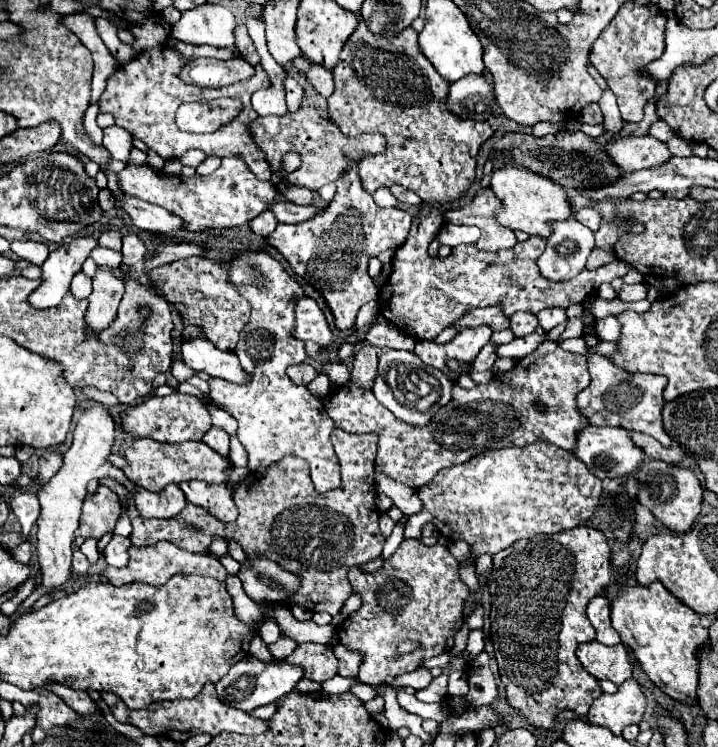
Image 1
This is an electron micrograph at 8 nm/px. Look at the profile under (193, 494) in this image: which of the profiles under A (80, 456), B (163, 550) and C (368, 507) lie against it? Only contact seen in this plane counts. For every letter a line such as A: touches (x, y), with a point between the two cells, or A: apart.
A: apart
B: apart
C: touches (216, 516)

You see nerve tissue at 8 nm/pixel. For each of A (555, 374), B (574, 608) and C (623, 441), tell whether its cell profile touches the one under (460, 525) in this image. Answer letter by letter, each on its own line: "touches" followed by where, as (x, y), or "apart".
A: touches (497, 448)
B: touches (538, 534)
C: touches (586, 466)

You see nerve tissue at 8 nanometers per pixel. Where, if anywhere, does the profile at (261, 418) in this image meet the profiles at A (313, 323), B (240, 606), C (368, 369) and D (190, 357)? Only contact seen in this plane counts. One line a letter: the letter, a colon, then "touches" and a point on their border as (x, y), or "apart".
A: touches (294, 320)
B: apart
C: apart
D: touches (242, 369)

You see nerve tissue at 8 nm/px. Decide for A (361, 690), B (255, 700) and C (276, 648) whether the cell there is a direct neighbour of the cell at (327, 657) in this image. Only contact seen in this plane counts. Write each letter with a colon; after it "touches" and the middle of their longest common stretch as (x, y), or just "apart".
A: apart
B: touches (297, 665)
C: touches (292, 652)

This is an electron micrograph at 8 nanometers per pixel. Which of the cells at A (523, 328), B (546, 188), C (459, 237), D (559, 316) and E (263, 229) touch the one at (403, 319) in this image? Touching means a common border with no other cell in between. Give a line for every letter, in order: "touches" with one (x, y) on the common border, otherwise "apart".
A: touches (524, 311)
B: touches (539, 236)
C: touches (462, 243)
D: touches (552, 307)
E: apart

